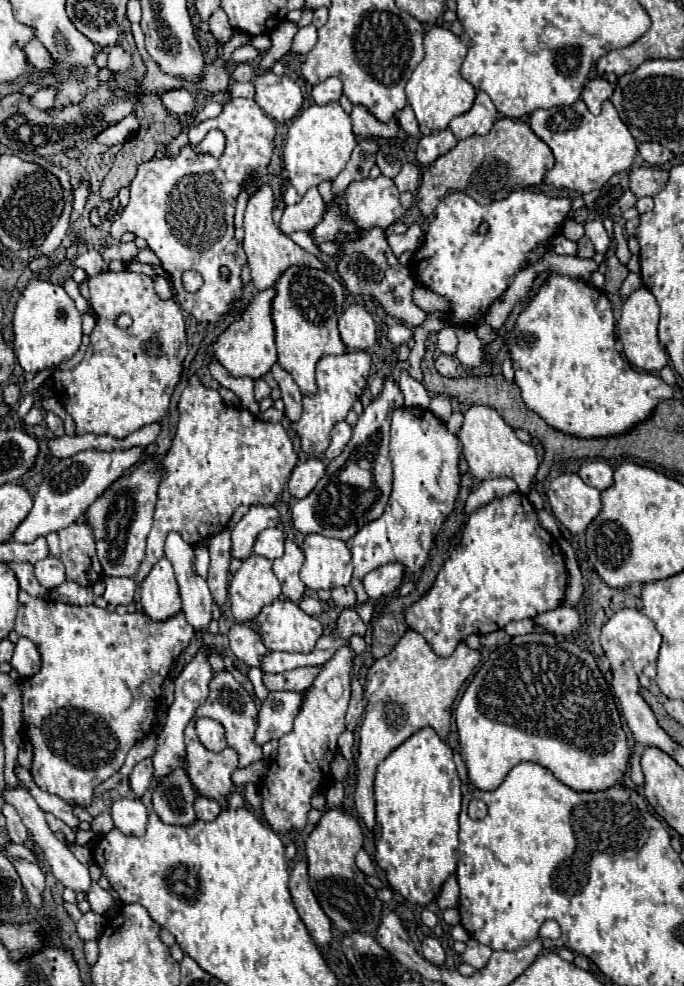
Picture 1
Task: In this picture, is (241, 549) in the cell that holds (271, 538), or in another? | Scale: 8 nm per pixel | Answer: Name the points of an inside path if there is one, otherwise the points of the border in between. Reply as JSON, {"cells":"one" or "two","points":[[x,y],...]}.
{"cells":"two","points":[[253,554],[253,548],[256,539],[258,538],[258,535],[262,531],[264,531],[264,529],[280,527]]}

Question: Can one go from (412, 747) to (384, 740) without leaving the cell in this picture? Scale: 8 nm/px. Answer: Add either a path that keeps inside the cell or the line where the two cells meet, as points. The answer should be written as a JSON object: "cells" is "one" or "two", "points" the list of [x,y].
{"cells":"two","points":[[376,820],[373,784],[378,765],[418,729],[432,727],[446,741]]}

